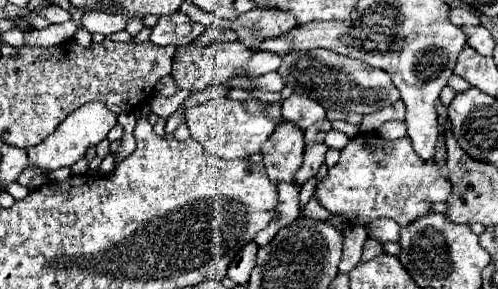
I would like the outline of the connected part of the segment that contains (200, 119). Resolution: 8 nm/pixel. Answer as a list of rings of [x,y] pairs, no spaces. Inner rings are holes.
[[[287,86],[284,87],[282,98],[278,102],[268,102],[266,108],[258,114],[246,112],[242,102],[238,102],[238,100],[230,100],[230,98],[208,100],[206,104],[186,110],[186,124],[190,128],[192,140],[196,140],[208,154],[214,154],[224,160],[242,160],[242,158],[248,158],[261,151],[264,140],[272,134],[272,130],[278,126],[278,120],[282,118],[282,114],[280,114],[282,100],[291,94],[292,90]]]

